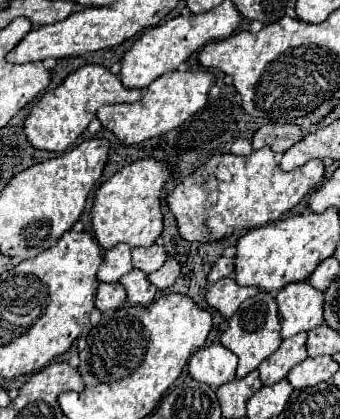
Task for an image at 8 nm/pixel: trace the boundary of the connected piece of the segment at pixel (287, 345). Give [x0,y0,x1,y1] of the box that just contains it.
[257,333,307,385]

